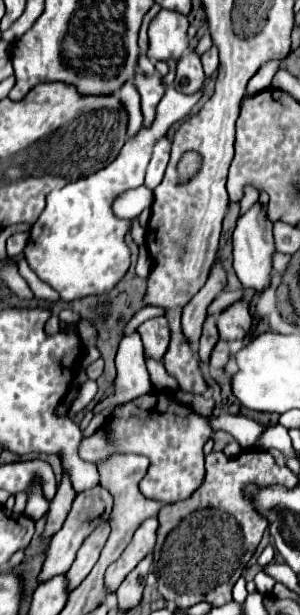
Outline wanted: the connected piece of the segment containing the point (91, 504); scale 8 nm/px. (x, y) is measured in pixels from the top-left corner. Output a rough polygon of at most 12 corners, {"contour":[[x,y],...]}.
{"contour":[[112,493],[74,497],[50,539],[40,581],[66,573],[84,539],[110,519]]}

